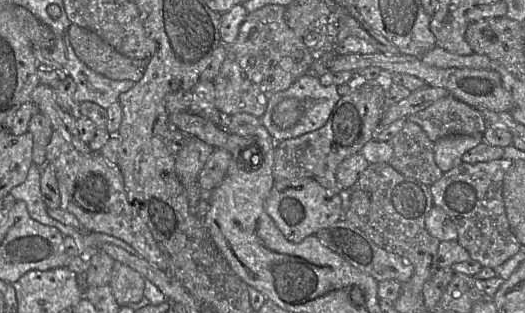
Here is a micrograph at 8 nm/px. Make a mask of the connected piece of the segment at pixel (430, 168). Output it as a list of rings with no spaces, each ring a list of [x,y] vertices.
[[[407,120],[404,127],[388,141],[393,148],[389,164],[399,173],[432,185],[443,176],[434,159],[434,142],[416,123]]]

